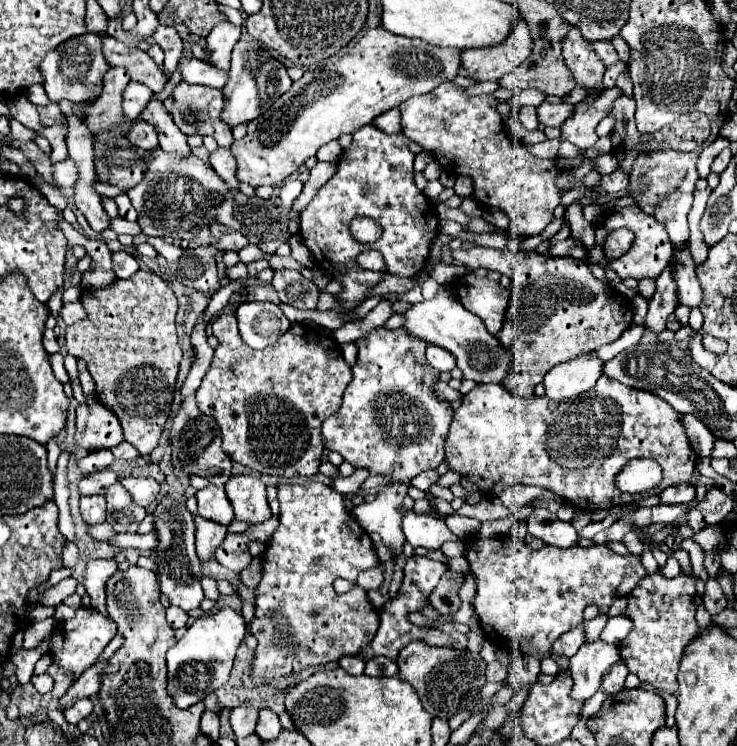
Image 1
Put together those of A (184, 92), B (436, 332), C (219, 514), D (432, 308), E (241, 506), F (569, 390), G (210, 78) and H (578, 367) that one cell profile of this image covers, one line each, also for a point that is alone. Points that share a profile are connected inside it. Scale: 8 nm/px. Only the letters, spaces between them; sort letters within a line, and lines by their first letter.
A
B D
C
E
F H
G

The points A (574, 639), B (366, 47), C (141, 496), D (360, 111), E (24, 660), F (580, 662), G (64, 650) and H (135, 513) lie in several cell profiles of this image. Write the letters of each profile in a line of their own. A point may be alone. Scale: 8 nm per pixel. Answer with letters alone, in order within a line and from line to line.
A
B D
C
E
F
G
H

